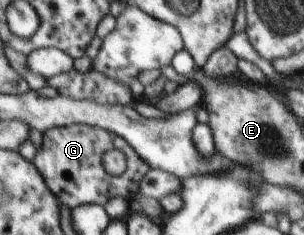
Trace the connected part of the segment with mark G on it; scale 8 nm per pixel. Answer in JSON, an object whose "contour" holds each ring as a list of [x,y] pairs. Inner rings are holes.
{"contour":[[[87,124],[59,126],[44,132],[43,146],[37,149],[32,162],[43,176],[47,187],[70,210],[83,204],[104,206],[111,198],[116,197],[130,202],[140,194],[141,180],[151,170],[126,139],[102,127]],[[111,148],[120,149],[126,155],[126,171],[120,176],[109,175],[102,164],[103,154]]]}

